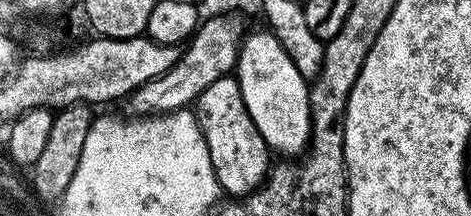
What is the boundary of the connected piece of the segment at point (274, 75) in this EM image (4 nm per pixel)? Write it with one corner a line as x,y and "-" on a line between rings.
268,31
252,33
250,32
242,40
235,70
237,82
243,91
243,103
251,115
251,119
255,119
255,127
259,127
259,135
263,135
263,139
274,154
304,154
309,143
309,135
313,131
313,120
309,117
309,85
307,79
303,75
299,75
299,70
295,68
295,63
291,63
287,51
283,51
283,43
279,43
279,39
275,39
273,33

